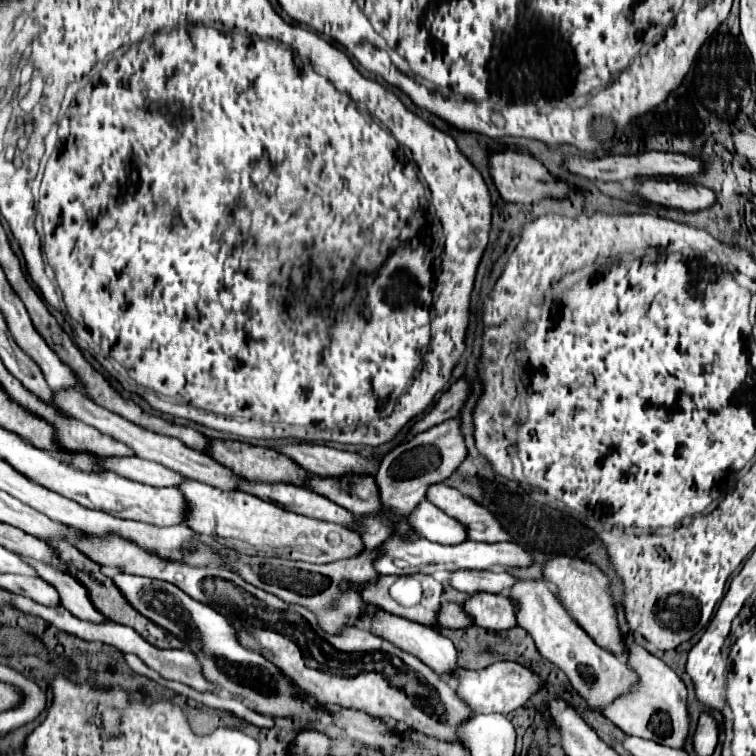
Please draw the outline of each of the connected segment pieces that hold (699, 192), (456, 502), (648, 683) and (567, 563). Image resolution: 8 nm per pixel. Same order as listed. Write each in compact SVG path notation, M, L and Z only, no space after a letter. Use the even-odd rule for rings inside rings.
M648 178L638 188L638 194L652 204L678 208L684 212L706 210L716 202L716 194L710 188L692 184L688 180L656 180Z
M444 484L430 486L426 500L440 506L444 512L448 512L448 516L466 524L470 540L478 540L478 542L512 540L512 536L504 530L504 526L500 524L494 512L474 502L472 498L464 496L456 488L448 488Z
M634 644L634 656L630 656L628 664L630 668L634 668L638 674L650 674L650 678L642 680L640 688L636 688L634 692L622 696L622 700L616 700L614 704L610 704L604 710L604 716L608 720L612 720L622 732L630 734L630 736L638 736L644 740L652 740L658 742L662 746L668 748L678 748L682 750L688 738L688 730L690 730L690 712L688 712L688 690L686 684L678 678L678 674L674 670L670 670L672 678L668 682L668 678L664 678L664 662L660 658L656 658L654 654L640 650L638 644ZM652 662L652 664L650 664ZM656 664L662 664L656 666ZM652 670L652 672L650 672Z
M558 556L552 562L546 562L544 580L558 586L558 596L562 598L562 604L570 610L572 618L588 632L588 636L600 648L610 650L614 656L626 656L624 634L622 634L620 624L618 624L614 598L612 598L612 588L610 588L612 582L598 566L594 566L590 562L584 562L584 560L578 560L578 558Z

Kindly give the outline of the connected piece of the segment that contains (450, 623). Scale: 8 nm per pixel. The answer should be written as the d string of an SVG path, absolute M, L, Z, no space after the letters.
M442 602L440 614L438 614L438 624L444 628L468 628L474 624L474 620L470 614L466 614L466 610L460 604Z

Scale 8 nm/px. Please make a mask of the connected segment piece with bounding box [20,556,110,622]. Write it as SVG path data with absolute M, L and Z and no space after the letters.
M20 556L20 560L26 562L30 568L34 568L42 580L52 584L56 588L56 592L60 592L60 606L64 606L68 612L72 612L80 620L88 620L88 622L110 622L108 618L100 616L100 612L96 612L96 608L88 600L86 588L78 580L74 580L70 574L56 572L56 568L52 568L50 564L44 564L44 562L28 558L28 556Z

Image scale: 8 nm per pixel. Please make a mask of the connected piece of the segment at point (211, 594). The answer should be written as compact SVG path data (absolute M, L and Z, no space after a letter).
M78 530L78 540L74 544L100 566L172 582L180 590L188 592L188 596L194 600L208 604L224 616L230 616L230 622L238 632L236 640L242 646L252 648L264 658L272 660L272 664L276 664L282 674L292 680L292 684L318 702L360 708L372 716L406 722L418 734L458 744L458 728L474 716L472 708L464 704L464 700L442 676L438 676L438 686L434 688L426 682L422 672L416 672L408 666L422 664L416 656L356 626L344 630L340 636L320 632L312 612L294 604L286 604L284 600L254 588L224 568L190 566L178 560L166 560L156 552L148 552L136 542L124 540L120 536L90 536Z

